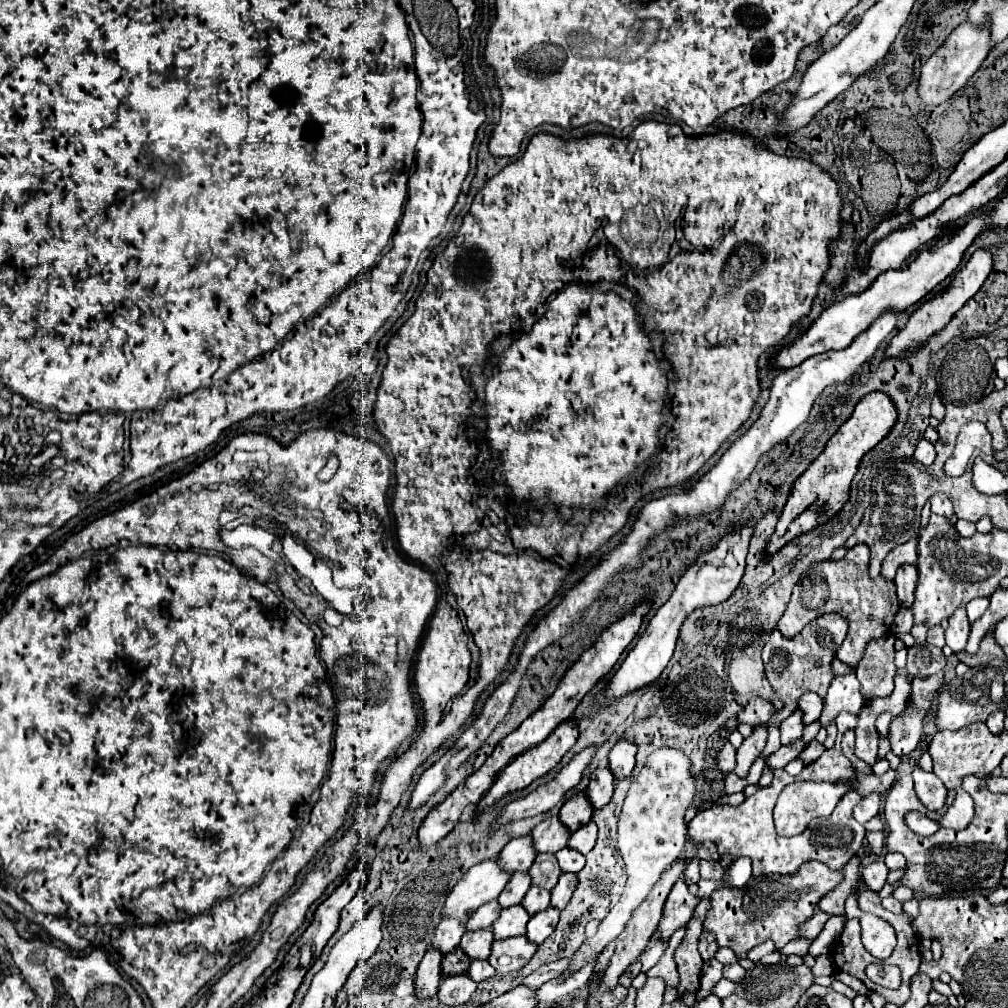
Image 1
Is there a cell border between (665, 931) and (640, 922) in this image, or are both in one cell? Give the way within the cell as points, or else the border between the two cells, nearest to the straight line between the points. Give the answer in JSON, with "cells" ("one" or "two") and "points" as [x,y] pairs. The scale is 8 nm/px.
{"cells":"two","points":[[657,934],[658,926],[663,915],[664,904],[666,903],[668,894],[670,894],[670,892],[672,891],[674,884],[680,878],[682,878]]}

